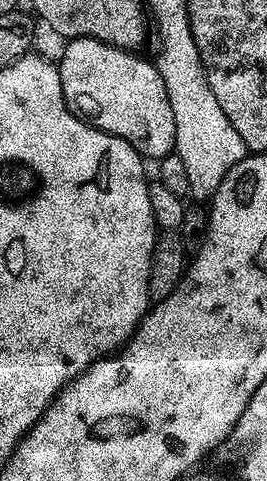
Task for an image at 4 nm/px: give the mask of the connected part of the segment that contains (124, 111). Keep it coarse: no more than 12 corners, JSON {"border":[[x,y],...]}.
{"border":[[71,38],[66,105],[132,144],[174,153],[176,119],[151,59]]}

